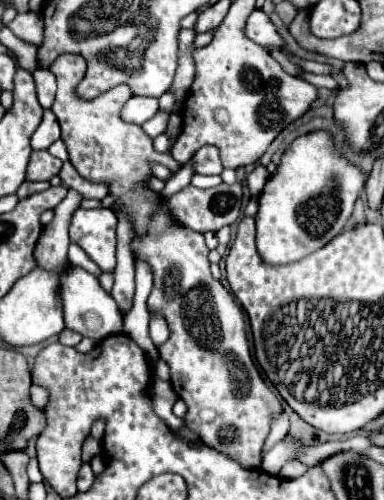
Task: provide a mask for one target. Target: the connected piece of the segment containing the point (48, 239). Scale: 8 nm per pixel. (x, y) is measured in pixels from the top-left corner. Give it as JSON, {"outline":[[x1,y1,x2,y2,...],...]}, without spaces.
{"outline":[[69,189,67,197,53,209,55,217,53,221,43,229,37,247,35,247,35,259,37,265,45,269,57,269,67,261,67,247,69,247,69,225,75,209,79,209,79,203,83,201,83,195,75,189]]}

